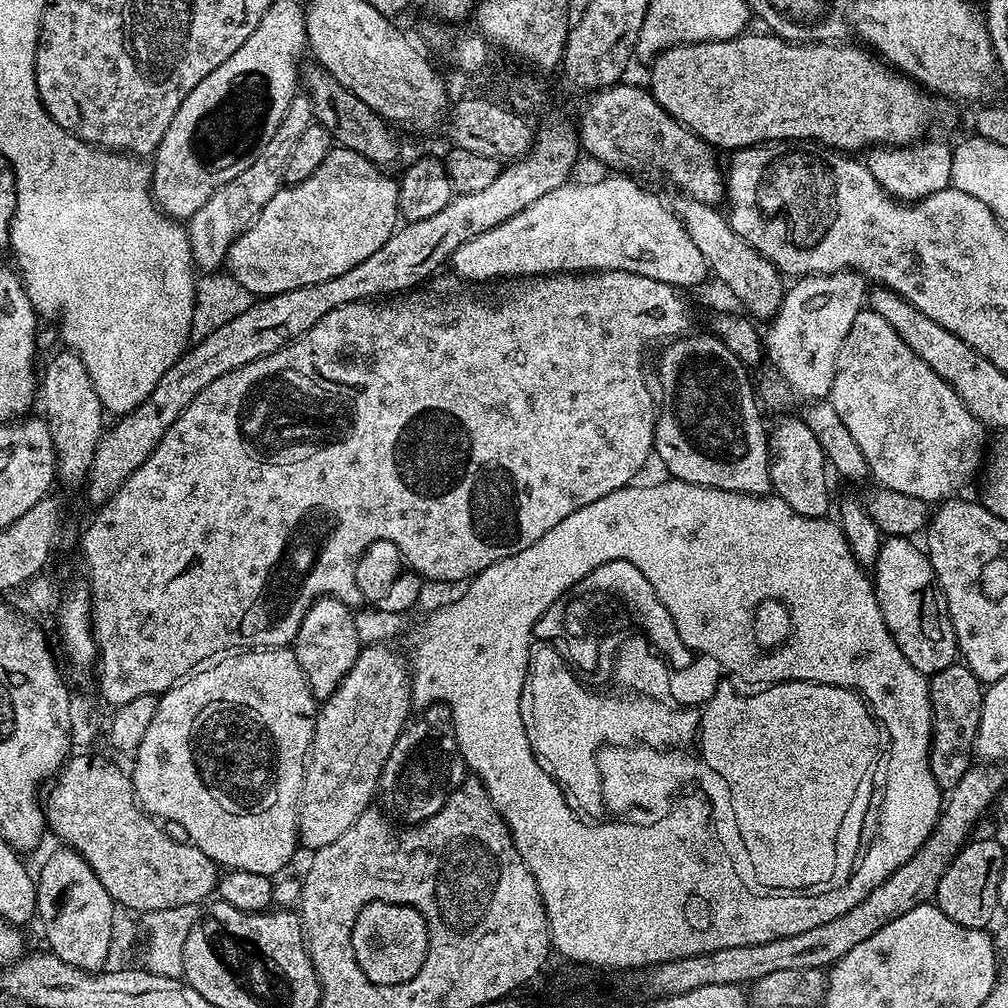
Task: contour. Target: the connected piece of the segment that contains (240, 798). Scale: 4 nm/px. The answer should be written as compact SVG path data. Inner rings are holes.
M291 647L262 648L259 650L240 650L235 654L224 654L215 662L201 667L179 684L168 689L157 699L156 713L146 729L142 742L136 747L130 775L132 789L136 792L141 808L161 821L173 820L180 828L188 831L187 839L209 856L217 866L224 870L237 868L254 874L275 877L292 860L292 855L298 849L298 800L304 784L305 763L308 749L312 746L312 735L316 725L318 701L310 690L306 674L302 666L298 666L298 658Z

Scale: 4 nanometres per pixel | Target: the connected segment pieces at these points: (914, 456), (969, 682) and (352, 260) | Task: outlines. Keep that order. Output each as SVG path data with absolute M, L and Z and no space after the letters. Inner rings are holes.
M863 308L850 327L837 358L828 399L862 450L871 477L881 487L936 504L959 495L975 474L977 477L986 450L985 425L970 414L957 392L914 354L897 331L872 309Z
M957 662L946 666L946 670L938 670L926 680L926 695L930 698L930 710L932 711L932 745L930 746L930 774L934 774L934 782L940 788L941 793L952 791L958 782L974 766L974 753L976 739L978 738L978 726L982 722L982 706L984 705L985 685L973 674L963 662Z
M333 147L332 152L326 154L322 166L318 166L306 182L280 188L274 198L262 206L249 228L230 246L227 274L256 298L263 298L298 290L302 286L321 284L330 278L338 278L338 274L346 274L346 270L354 270L358 262L366 262L374 250L379 250L398 227L400 186L384 172L387 171L381 165L370 162L354 150Z

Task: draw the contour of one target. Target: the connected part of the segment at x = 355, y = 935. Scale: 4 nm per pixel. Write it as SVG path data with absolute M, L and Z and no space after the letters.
M375 900L359 911L351 931L351 946L368 981L382 986L400 985L415 978L422 968L429 948L429 932L424 916L413 907Z

